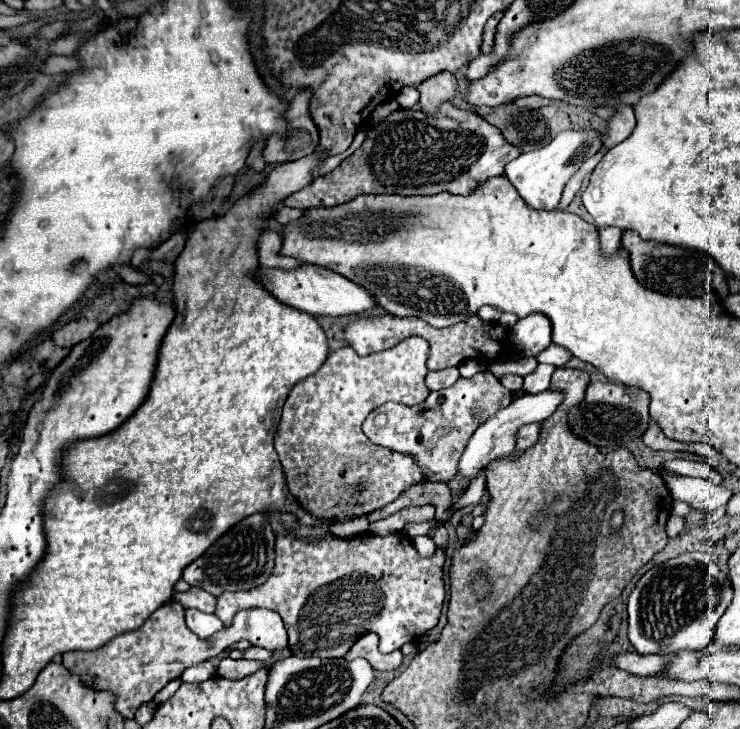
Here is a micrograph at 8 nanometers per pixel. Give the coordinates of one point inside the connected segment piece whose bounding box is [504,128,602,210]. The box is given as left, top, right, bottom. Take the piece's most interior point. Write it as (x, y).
(540, 176)

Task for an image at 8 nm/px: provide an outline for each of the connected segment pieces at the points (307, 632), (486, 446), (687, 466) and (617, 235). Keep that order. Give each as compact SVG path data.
M292 534L276 538L276 560L270 578L252 590L222 592L216 604L216 616L224 626L232 624L238 610L262 606L278 612L288 630L288 648L294 656L316 656L316 658L342 658L358 638L368 632L380 636L380 652L388 654L400 650L402 644L418 640L426 630L438 624L438 616L444 602L444 580L442 566L446 554L436 550L432 558L420 558L412 540L406 534L360 534L354 538L328 536L320 542L296 538Z
M544 390L540 394L524 394L516 400L510 402L510 406L502 408L502 412L498 412L496 416L488 418L476 432L474 436L470 438L460 462L458 462L458 474L456 478L462 478L462 484L468 486L478 474L482 468L486 468L488 462L508 454L508 452L514 452L514 438L516 438L516 430L518 426L522 424L530 424L530 422L542 422L550 416L550 412L554 412L558 408L558 404L562 402L562 396L558 392L552 392L552 390Z
M674 458L674 460L662 462L662 468L670 470L674 474L680 474L680 476L700 476L700 478L710 480L712 484L722 484L722 476L714 468L710 468L706 462L702 462L702 460Z
M606 228L600 230L600 248L602 248L602 256L610 258L620 250L620 240L622 240L622 230L618 228Z

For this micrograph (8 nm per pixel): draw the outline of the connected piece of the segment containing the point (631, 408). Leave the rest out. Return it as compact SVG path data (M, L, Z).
M594 382L588 386L584 402L570 410L568 420L570 420L572 430L580 438L596 444L598 448L612 446L612 444L624 444L628 440L640 438L646 432L650 424L648 402L650 402L648 394L640 388L626 388L614 382Z

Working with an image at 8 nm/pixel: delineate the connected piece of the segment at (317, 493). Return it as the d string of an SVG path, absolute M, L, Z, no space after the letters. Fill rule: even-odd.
M418 336L406 338L390 350L376 352L370 356L358 356L354 348L344 346L332 352L316 374L300 380L292 388L284 404L284 412L274 444L284 468L294 468L296 458L302 460L304 468L302 474L298 476L300 486L296 486L294 498L300 502L306 514L320 520L320 524L310 526L310 530L318 530L320 534L326 534L332 522L346 522L346 520L366 516L400 498L400 494L406 492L410 486L424 482L422 470L418 468L418 464L414 464L414 456L402 456L400 452L390 452L390 448L382 448L380 444L374 444L362 432L362 422L374 408L386 404L392 398L402 398L402 404L408 406L426 400L430 392L424 384L424 378L428 374L426 368L426 360L430 354L428 348L430 346L426 344L426 340Z

